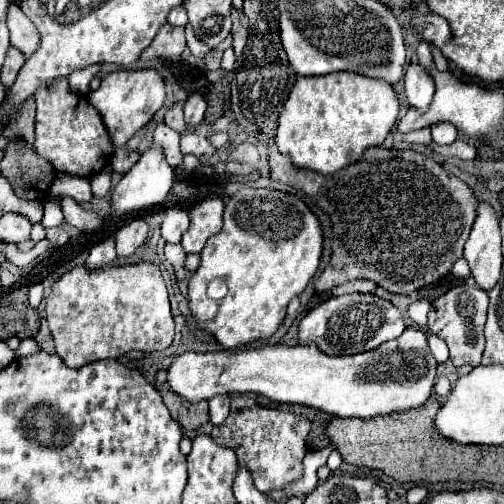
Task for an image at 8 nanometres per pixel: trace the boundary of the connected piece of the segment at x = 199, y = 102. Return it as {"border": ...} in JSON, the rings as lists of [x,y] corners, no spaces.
{"border":[[[191,94],[187,100],[185,100],[185,122],[187,122],[187,128],[195,128],[203,122],[203,116],[205,116],[205,100],[199,96],[199,94]]]}

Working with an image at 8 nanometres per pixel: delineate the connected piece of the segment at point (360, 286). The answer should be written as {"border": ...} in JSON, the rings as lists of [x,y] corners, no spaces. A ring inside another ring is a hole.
{"border":[[[351,280],[341,286],[335,286],[331,290],[331,294],[341,296],[341,294],[349,294],[349,292],[373,292],[375,288],[377,288],[377,284],[373,280]]]}

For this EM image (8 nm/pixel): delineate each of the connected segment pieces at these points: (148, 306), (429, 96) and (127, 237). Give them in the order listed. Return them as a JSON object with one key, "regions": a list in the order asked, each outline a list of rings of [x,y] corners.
{"regions":[[[[153,262],[107,266],[99,270],[89,270],[85,264],[79,264],[53,282],[51,292],[45,296],[45,312],[55,350],[71,368],[79,368],[83,364],[103,358],[121,358],[129,350],[165,350],[171,346],[175,334],[175,322],[169,308],[165,280],[161,276],[159,266],[155,266]]],[[[409,64],[405,72],[405,94],[407,94],[409,106],[415,108],[417,112],[425,112],[427,106],[431,104],[435,94],[435,84],[427,76],[423,66]]],[[[135,217],[125,226],[121,226],[115,232],[115,242],[117,242],[117,256],[131,256],[135,250],[139,250],[145,240],[147,240],[149,228],[147,222],[141,217]]]]}

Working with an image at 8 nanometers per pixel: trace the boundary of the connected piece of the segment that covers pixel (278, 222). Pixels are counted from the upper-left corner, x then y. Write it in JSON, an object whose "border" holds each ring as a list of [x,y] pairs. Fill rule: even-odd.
{"border":[[[243,186],[225,200],[223,228],[211,236],[201,250],[201,264],[189,280],[189,310],[201,330],[209,332],[223,348],[237,348],[257,340],[269,340],[285,318],[287,304],[293,296],[299,296],[309,280],[315,276],[321,260],[323,234],[315,214],[297,198],[271,188]],[[213,278],[225,278],[229,292],[223,300],[211,300],[207,286]]]}

